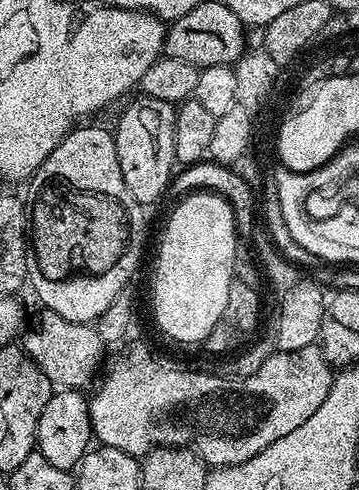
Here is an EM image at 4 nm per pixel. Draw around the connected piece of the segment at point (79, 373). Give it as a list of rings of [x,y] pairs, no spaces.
[[[39,310],[38,320],[25,328],[20,346],[39,369],[46,374],[48,381],[58,389],[82,389],[85,383],[93,384],[99,378],[98,366],[102,354],[108,351],[93,326],[68,321],[55,311]]]

